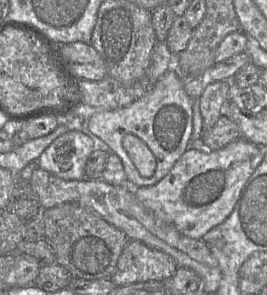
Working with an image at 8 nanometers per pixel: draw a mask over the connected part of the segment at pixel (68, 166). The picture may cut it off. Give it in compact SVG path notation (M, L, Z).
M67 131L39 156L36 166L64 180L83 180L85 166L94 151L92 139L80 131Z

